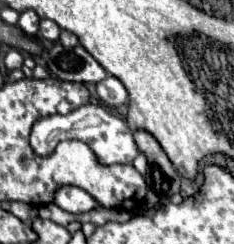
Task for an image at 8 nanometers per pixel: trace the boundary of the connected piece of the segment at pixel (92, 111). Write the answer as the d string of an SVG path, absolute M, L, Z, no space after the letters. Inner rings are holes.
M99 104L81 106L67 116L41 118L31 130L31 146L41 156L51 154L61 140L81 140L81 142L85 142L95 152L97 160L103 162L103 164L131 164L135 160L135 156L139 154L139 150L135 146L135 140L133 140L133 134L127 128L127 124L119 116L111 114L109 110L105 110Z

